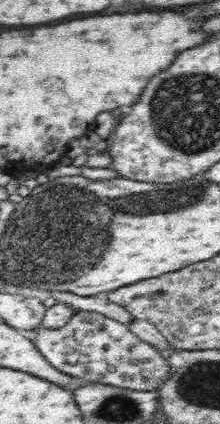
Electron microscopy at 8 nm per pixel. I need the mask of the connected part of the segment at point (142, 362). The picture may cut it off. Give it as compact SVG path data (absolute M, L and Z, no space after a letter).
M77 311L60 329L40 326L33 342L52 367L87 383L132 391L158 391L172 375L166 354L132 333L126 324L98 312Z

